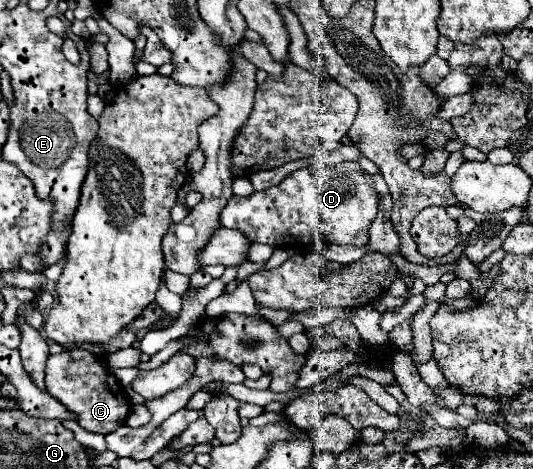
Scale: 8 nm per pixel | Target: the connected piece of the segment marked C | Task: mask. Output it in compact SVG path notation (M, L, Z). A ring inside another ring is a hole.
M64 350L60 354L52 354L46 362L46 388L48 394L64 404L76 416L76 422L88 432L114 432L126 422L132 408L114 374L110 374L102 366L100 358L88 350Z

